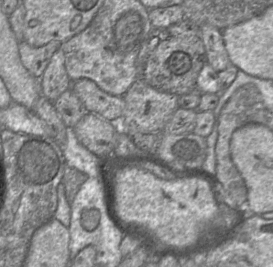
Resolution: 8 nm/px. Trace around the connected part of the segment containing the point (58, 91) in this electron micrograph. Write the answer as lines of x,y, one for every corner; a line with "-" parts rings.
59,48
39,79
41,95
54,102
63,92
70,89
71,83
65,69
63,52

